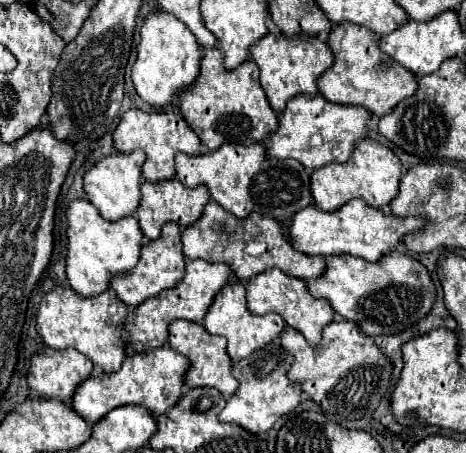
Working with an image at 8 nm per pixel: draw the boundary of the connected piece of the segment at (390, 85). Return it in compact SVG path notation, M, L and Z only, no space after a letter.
M342 22L330 32L330 48L334 52L334 66L318 80L322 96L336 104L354 104L368 108L374 116L386 116L396 108L396 104L418 90L418 78L404 66L396 64L378 46L380 36L370 32L366 26L352 22Z

